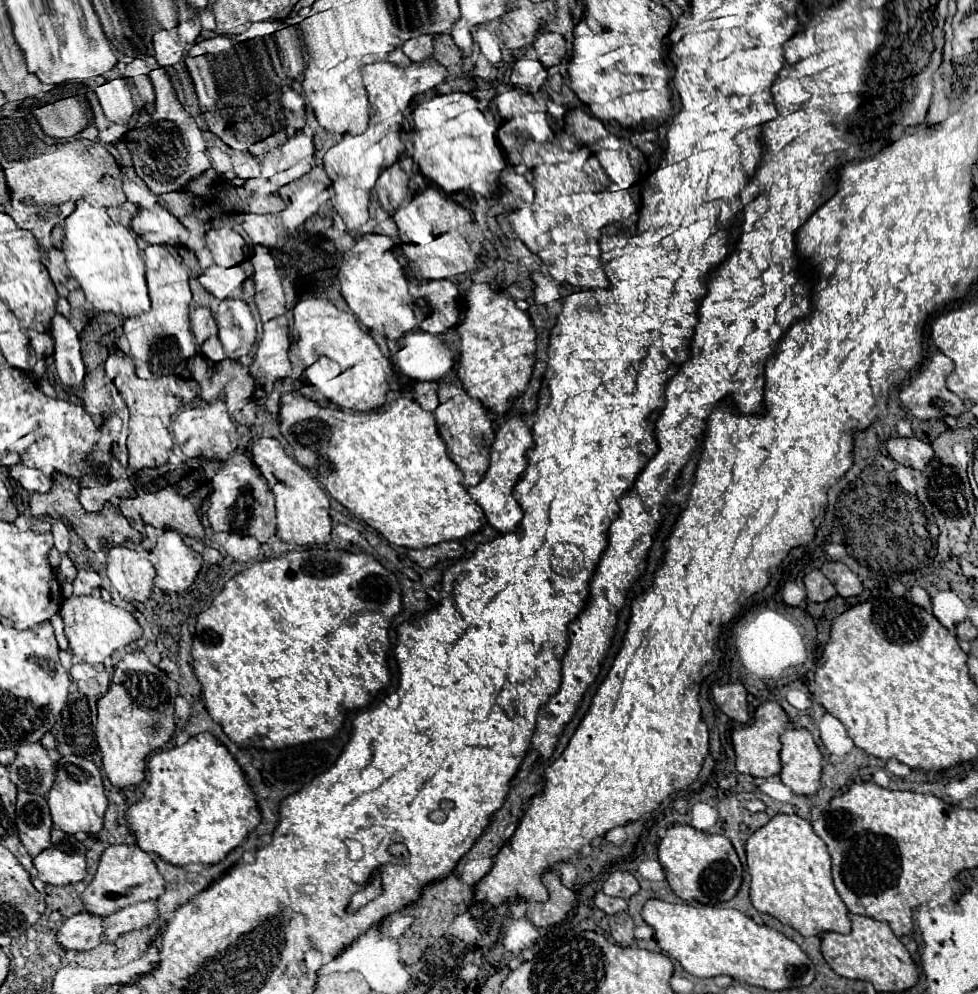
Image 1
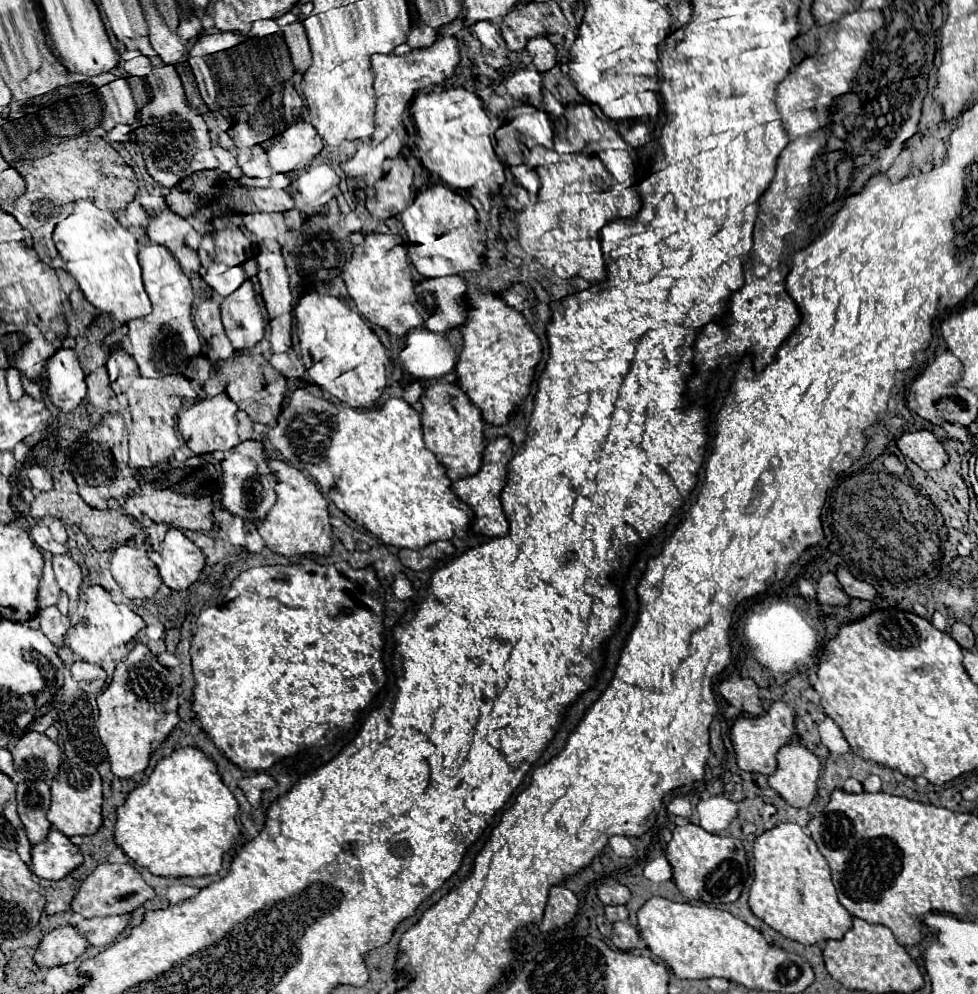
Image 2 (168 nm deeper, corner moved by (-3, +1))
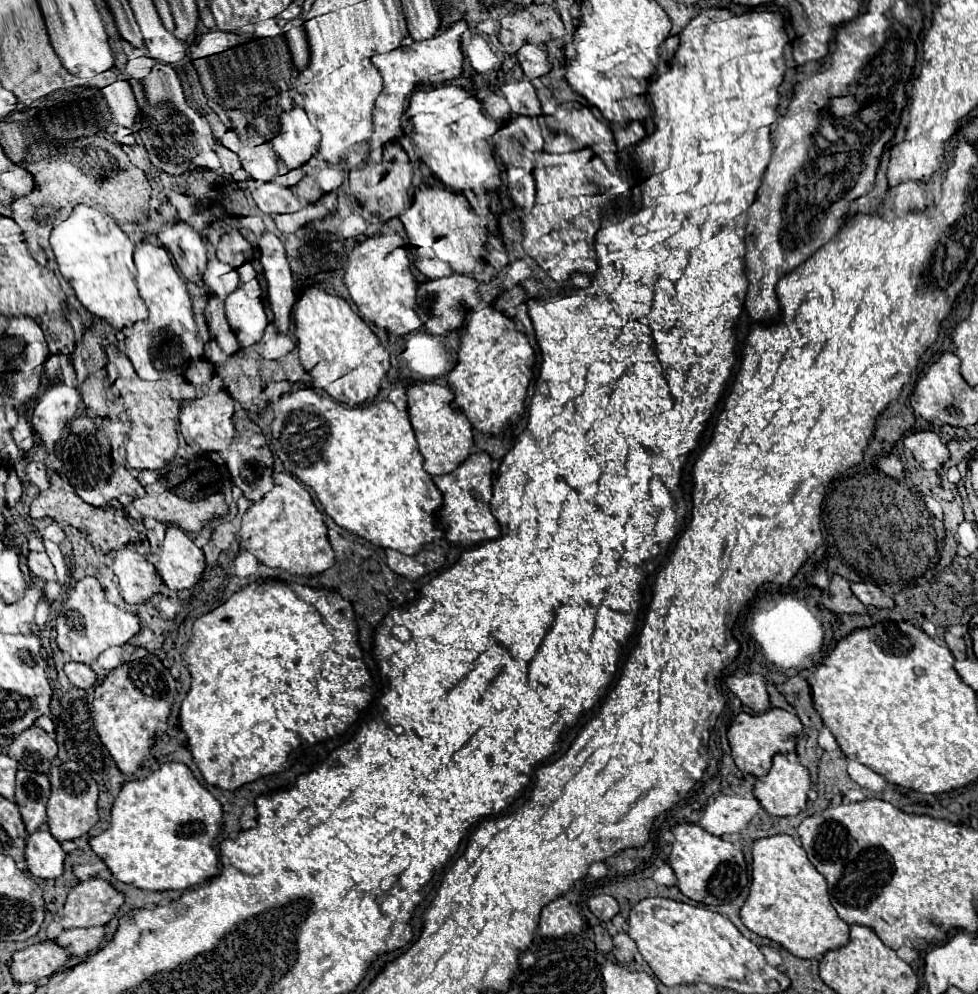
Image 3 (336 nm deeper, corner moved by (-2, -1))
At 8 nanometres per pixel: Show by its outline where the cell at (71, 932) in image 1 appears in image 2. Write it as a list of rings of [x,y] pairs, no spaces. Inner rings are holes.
[[[66,925],[46,933],[34,953],[34,963],[38,967],[60,967],[76,961],[88,943],[82,935],[76,935],[76,929]]]

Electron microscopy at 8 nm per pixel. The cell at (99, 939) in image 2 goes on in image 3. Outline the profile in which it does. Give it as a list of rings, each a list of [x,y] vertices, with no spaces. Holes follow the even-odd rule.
[[[87,927],[87,929],[65,929],[55,941],[65,947],[71,955],[83,957],[85,953],[97,951],[105,939],[105,927]]]

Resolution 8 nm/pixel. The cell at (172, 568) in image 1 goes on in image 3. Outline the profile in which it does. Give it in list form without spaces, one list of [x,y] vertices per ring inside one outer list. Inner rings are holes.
[[[175,525],[167,527],[165,541],[159,547],[159,557],[157,571],[163,583],[173,591],[193,587],[205,569],[203,551]]]

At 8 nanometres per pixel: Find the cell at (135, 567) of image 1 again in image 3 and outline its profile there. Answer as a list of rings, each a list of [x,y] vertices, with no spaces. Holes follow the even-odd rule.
[[[119,549],[113,559],[113,571],[119,579],[121,595],[127,603],[145,603],[161,591],[161,577],[157,569],[137,551]]]

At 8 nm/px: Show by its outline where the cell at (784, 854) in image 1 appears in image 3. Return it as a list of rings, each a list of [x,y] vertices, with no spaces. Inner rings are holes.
[[[791,835],[763,837],[753,843],[753,877],[741,921],[761,937],[769,937],[797,957],[819,959],[849,941],[849,925],[831,905],[825,877],[811,865],[805,849]]]

